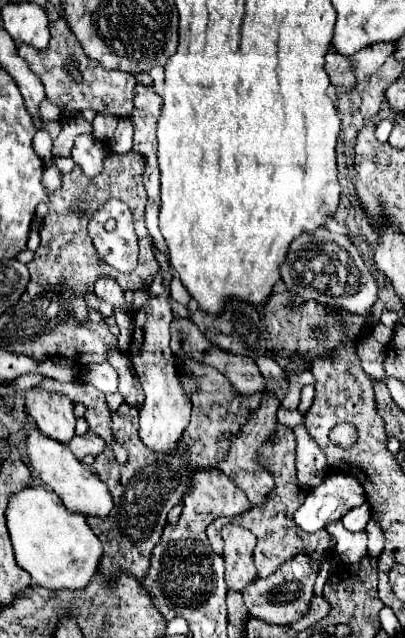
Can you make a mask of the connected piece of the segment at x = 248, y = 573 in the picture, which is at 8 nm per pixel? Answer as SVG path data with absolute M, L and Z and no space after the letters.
M235 524L223 528L225 542L225 580L229 590L242 592L243 588L257 578L257 568L253 564L253 548L257 544L255 536Z

